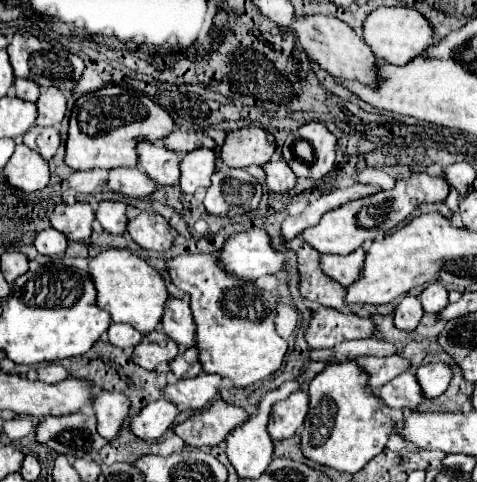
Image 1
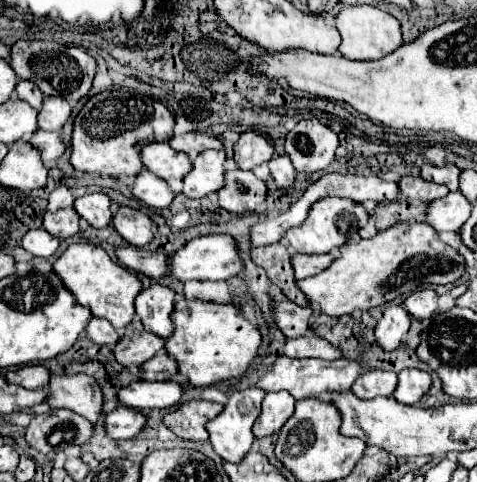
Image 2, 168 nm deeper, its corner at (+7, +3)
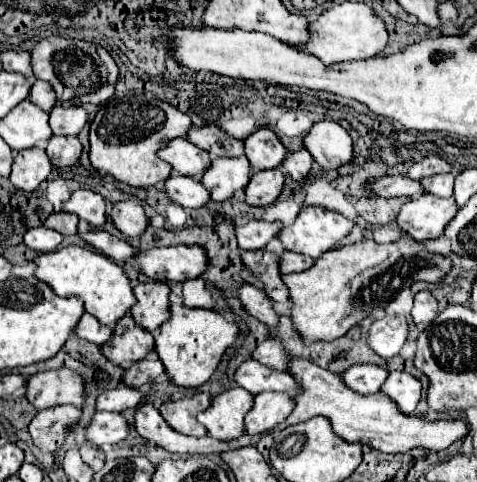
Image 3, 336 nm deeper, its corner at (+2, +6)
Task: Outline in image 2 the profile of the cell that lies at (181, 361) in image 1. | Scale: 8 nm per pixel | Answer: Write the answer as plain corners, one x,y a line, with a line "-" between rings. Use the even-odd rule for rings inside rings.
159,353
143,365
141,379
145,379
145,381
167,381
173,375
177,375
177,361
173,361
173,357
169,357
167,353

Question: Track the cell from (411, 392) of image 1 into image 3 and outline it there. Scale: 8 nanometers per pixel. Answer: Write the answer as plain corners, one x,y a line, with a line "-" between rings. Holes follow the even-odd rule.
354,364
340,374
344,384
358,394
374,394
380,392
388,372
374,364

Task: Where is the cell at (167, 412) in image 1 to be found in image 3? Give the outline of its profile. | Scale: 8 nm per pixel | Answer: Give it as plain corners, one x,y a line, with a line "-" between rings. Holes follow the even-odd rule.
96,412
86,428
86,440
102,446
116,444
128,436
128,422
118,412

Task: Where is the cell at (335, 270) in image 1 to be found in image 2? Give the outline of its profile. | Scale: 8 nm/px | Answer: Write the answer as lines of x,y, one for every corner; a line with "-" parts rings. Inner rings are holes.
293,255
293,269
297,279
313,277
313,273
321,273
321,269
327,269
329,261
333,261
333,255

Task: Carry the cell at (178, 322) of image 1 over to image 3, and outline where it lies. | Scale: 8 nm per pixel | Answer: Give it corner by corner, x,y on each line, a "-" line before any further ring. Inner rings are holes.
144,282
136,284
134,288
136,304
130,308
130,316
138,326
148,332
156,332
162,322
168,320
168,294
170,288
166,282

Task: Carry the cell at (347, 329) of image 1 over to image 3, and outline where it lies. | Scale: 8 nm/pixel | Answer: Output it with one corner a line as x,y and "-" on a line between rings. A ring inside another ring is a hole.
242,284
236,292
236,298
242,304
242,310
256,320
260,320
266,326
276,326
278,324
278,314
272,310
270,298
256,286
252,284

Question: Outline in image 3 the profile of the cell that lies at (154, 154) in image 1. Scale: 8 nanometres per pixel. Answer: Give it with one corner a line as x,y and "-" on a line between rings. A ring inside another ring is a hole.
182,138
172,140
158,152
158,156
170,162
176,172
186,176
202,176
210,168
210,154

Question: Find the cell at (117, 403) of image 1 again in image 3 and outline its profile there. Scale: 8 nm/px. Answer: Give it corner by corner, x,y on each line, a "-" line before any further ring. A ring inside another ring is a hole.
66,368
38,372
26,380
26,398
36,410
58,404
72,404
82,408
84,382
76,372

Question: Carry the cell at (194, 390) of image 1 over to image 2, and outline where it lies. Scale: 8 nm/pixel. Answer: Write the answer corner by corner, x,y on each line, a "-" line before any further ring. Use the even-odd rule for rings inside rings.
133,381
117,393
121,405
135,409
169,409
177,407
183,397
183,385
175,381

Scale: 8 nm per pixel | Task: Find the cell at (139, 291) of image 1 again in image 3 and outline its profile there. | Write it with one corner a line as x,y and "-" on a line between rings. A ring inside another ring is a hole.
66,246
50,254
40,254
34,264
34,276
40,278
40,282
46,282
58,296
78,296
84,302
84,310
106,326
114,326
118,318
128,314
136,302
132,282
124,270
104,254
90,252
80,246

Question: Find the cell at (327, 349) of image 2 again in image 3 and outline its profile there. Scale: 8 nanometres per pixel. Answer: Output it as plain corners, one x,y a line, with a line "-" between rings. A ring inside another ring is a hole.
264,340
260,342
254,352
250,354
252,360
264,364
264,366
270,366
274,370
284,370
286,368
286,360
290,360
290,356
284,352
284,348
280,346
280,342
270,342
270,340

